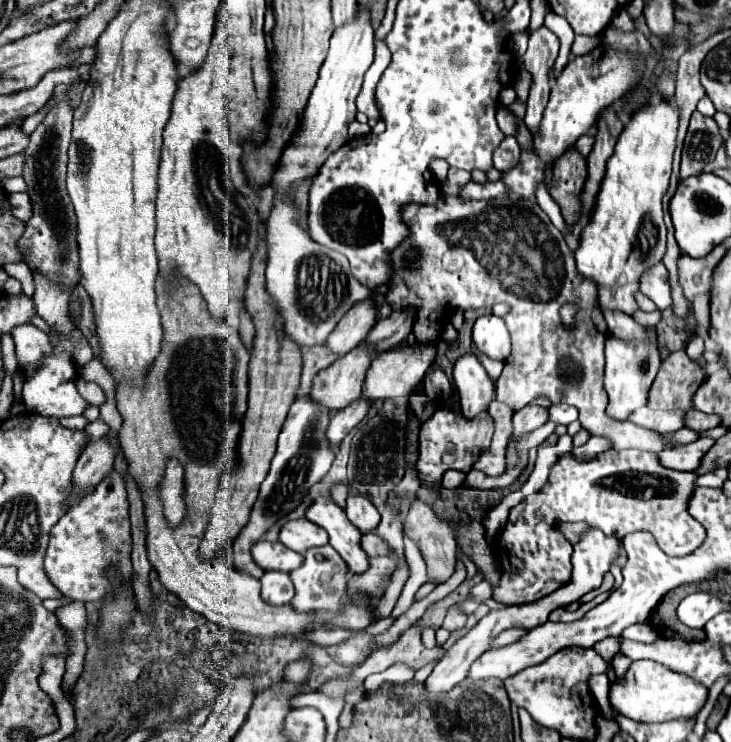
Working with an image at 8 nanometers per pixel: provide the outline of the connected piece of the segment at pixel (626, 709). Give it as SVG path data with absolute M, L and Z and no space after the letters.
M652 660L632 662L626 678L622 682L614 682L610 690L610 702L614 704L614 708L636 722L666 722L676 718L694 718L706 704L706 700L708 688L696 684L696 680L692 680L690 676L672 672Z

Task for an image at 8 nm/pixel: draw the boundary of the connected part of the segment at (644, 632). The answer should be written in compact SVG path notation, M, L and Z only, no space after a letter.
M634 624L628 630L624 630L622 634L626 640L636 640L636 642L654 642L658 638L658 634L644 624Z

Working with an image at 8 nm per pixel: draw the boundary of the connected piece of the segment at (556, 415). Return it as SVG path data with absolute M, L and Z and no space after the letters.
M554 404L554 406L548 408L548 412L550 412L550 420L554 420L556 424L566 424L568 426L570 422L578 420L578 410L574 412L573 406L568 406L567 409L567 404Z

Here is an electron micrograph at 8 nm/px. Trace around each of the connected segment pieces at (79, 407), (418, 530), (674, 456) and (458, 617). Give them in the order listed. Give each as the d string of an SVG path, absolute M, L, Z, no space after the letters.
M52 330L60 338L60 342L54 346L54 354L44 358L42 368L38 368L36 374L26 378L24 382L24 406L28 412L42 414L42 416L76 416L82 414L88 408L88 402L76 392L76 364L72 360L72 340L66 336L60 336L58 332Z
M416 498L412 502L412 506L410 506L410 512L408 512L406 520L404 520L404 534L418 544L418 548L420 548L420 552L424 556L424 562L428 566L428 580L430 582L442 584L454 574L456 546L458 546L456 544L456 530L454 530L454 526L448 520L436 516L432 506L428 506L426 502Z
M698 438L698 440L690 442L690 444L664 450L658 456L660 456L660 462L666 468L672 468L672 470L696 470L700 466L702 456L710 450L712 444L714 444L712 438Z
M458 604L449 608L442 625L444 629L450 630L457 626L465 626L467 617L460 612L459 608Z

